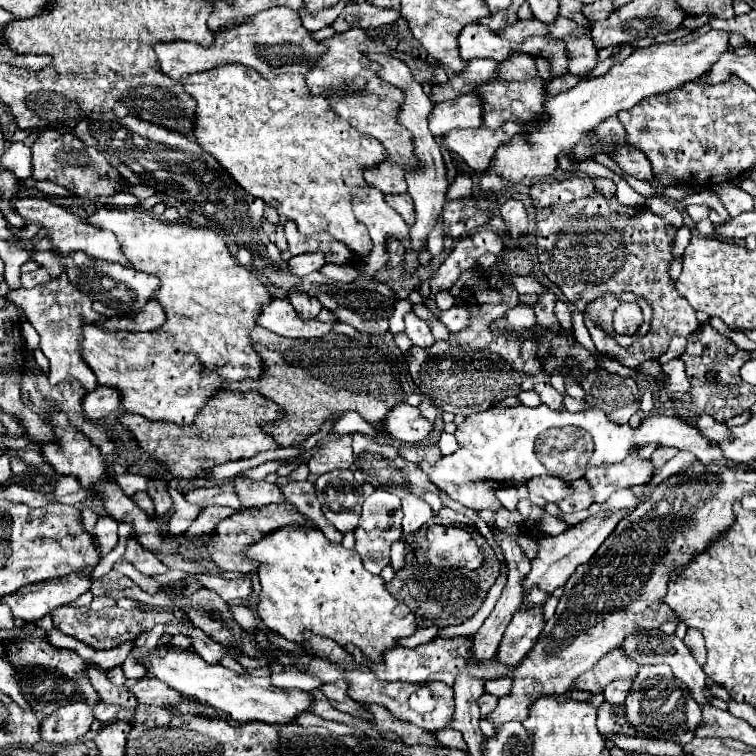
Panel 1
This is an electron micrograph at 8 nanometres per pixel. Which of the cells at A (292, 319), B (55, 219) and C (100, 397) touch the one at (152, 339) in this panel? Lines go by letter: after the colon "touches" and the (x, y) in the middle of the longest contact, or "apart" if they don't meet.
A: touches (262, 310)
B: touches (116, 239)
C: touches (116, 389)

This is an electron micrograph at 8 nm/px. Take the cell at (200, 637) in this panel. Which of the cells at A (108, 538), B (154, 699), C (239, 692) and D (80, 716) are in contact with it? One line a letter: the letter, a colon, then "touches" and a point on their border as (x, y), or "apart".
A: apart
B: apart
C: touches (204, 659)
D: apart

